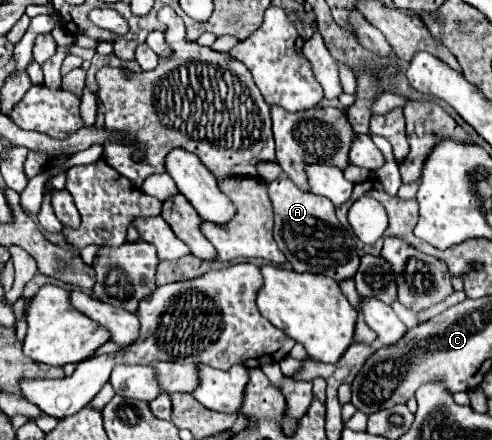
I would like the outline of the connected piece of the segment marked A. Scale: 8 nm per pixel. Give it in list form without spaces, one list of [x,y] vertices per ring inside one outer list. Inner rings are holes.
[[[281,176],[267,184],[267,194],[275,212],[275,240],[279,250],[287,256],[293,270],[325,274],[337,282],[355,276],[359,268],[359,256],[351,234],[335,216],[335,206],[329,198],[303,192],[293,180]]]

